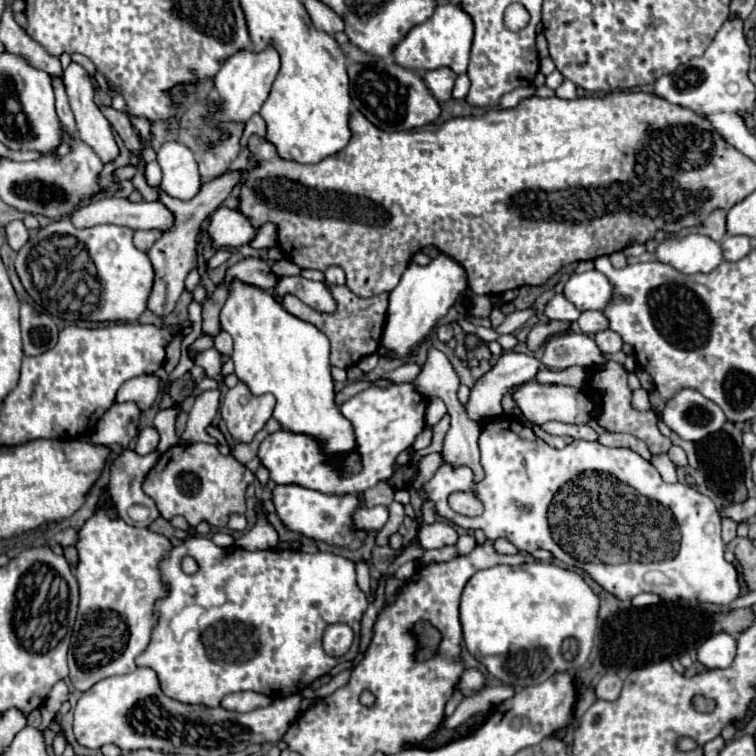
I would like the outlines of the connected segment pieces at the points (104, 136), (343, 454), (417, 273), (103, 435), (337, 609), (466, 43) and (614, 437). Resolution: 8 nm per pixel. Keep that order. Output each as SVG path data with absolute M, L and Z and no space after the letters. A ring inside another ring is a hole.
M72 62L66 70L64 70L64 86L66 86L66 94L70 98L70 106L72 106L72 112L74 112L74 118L76 118L76 130L78 130L78 136L84 144L88 144L96 154L98 158L108 164L108 162L114 162L120 154L118 150L118 144L114 140L114 134L112 134L112 126L110 122L104 118L104 114L100 112L100 108L96 106L94 102L94 84L90 80L90 76L86 74L86 70L82 66L78 66L76 62Z
M232 282L228 286L228 290L230 290L230 296L220 312L220 326L234 340L232 360L236 366L238 380L244 382L254 396L260 396L266 392L274 394L276 406L274 406L272 418L276 422L280 422L282 430L294 432L294 434L306 434L306 436L314 438L320 444L322 454L330 456L330 460L346 476L358 474L362 470L362 458L356 450L358 444L356 444L354 428L352 428L350 420L342 416L338 404L334 402L336 392L334 392L334 380L330 376L330 342L324 336L324 332L320 332L316 326L288 314L270 292L264 292L256 286L240 284L240 282Z
M438 254L430 264L408 264L404 270L400 284L390 292L390 306L386 316L386 326L382 334L382 346L390 350L390 354L402 358L412 352L436 326L436 320L442 318L458 294L466 288L466 272L460 262L446 254Z
M132 402L114 404L96 424L92 432L92 442L118 442L120 446L128 446L132 438L138 434L140 408Z
M190 536L180 546L172 548L170 554L160 562L160 576L166 584L166 596L156 600L158 622L152 630L148 648L136 658L138 666L156 670L162 692L184 704L218 706L220 700L230 692L252 690L270 698L284 698L304 690L320 676L328 674L340 662L352 660L360 648L360 620L368 608L364 592L356 584L354 562L332 552L306 554L300 550L244 550L238 546L220 548L210 538ZM184 556L192 556L198 564L198 572L188 576L182 572L180 562ZM198 604L206 614L198 620L198 632L184 634L180 640L170 630L172 618L184 608ZM330 624L348 624L354 630L354 646L350 654L342 658L326 656L322 650L322 634Z
M440 2L436 4L434 14L426 22L414 26L408 32L408 36L396 46L394 56L400 66L410 70L424 72L424 68L440 68L440 64L448 64L448 68L452 68L456 74L464 74L468 68L472 36L474 36L474 24L470 14L460 4Z
M602 434L600 438L598 438L598 442L600 444L604 444L604 446L616 446L616 448L630 448L630 450L634 450L634 452L638 452L642 458L652 458L652 454L650 454L650 450L648 450L648 446L642 442L642 440L638 440L636 436L632 436L632 434Z

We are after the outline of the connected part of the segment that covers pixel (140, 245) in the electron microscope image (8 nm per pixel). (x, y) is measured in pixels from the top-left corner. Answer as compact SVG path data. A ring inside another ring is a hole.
M138 230L134 232L133 244L138 250L146 252L160 236L162 236L162 230Z

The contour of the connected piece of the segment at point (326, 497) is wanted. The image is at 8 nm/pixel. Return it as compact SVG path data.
M296 484L276 486L272 496L274 496L272 500L274 500L274 506L276 506L276 512L278 512L280 520L292 532L298 532L298 534L304 534L308 538L322 540L322 542L328 542L328 544L344 546L344 548L350 548L350 550L356 550L366 536L366 532L352 528L352 514L360 504L356 496L350 496L350 494L330 496L330 494L322 494L322 492L316 492L316 490L300 488Z

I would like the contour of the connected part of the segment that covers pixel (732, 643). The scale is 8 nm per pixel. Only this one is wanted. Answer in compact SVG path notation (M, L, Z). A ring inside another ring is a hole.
M720 632L708 638L696 652L696 658L706 668L728 668L736 656L736 640L734 636Z

